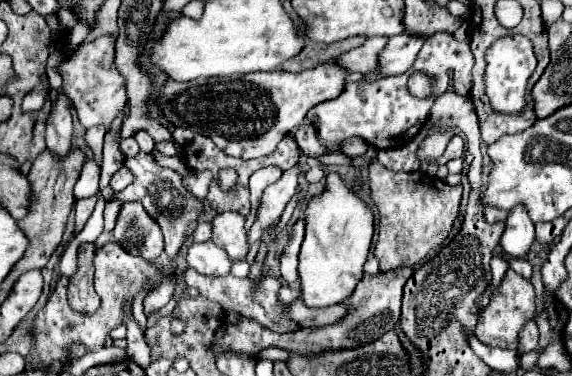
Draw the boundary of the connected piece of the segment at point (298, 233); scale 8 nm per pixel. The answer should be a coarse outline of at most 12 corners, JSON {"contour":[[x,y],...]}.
{"contour":[[304,220],[292,226],[280,256],[280,272],[288,284],[298,282],[298,252]]}

